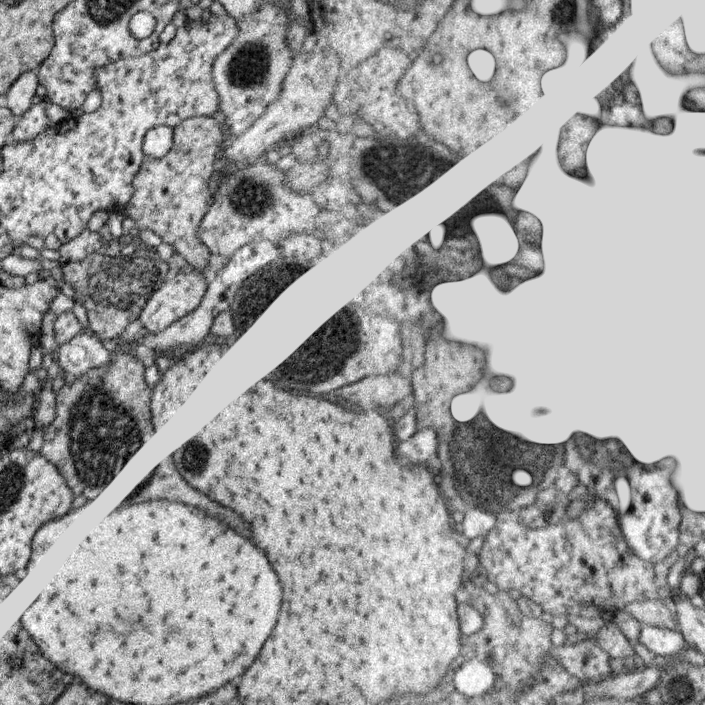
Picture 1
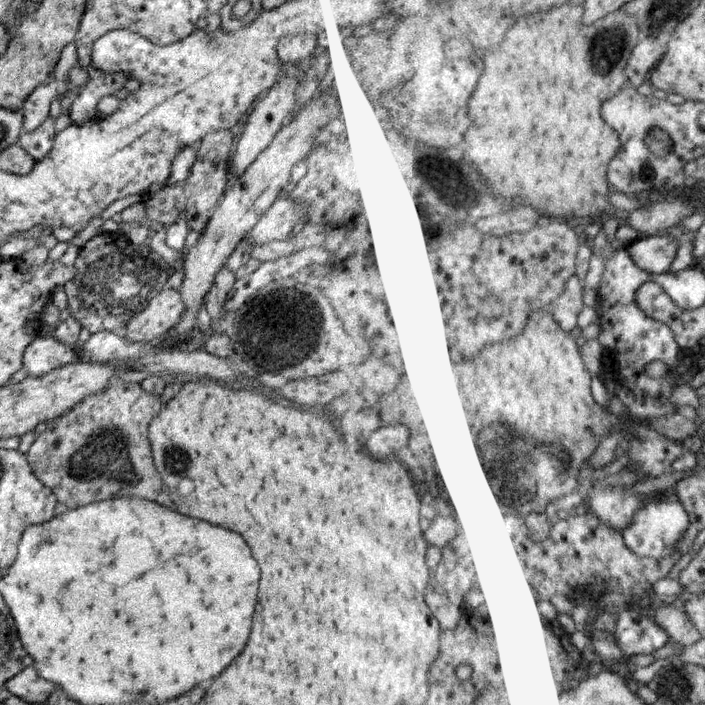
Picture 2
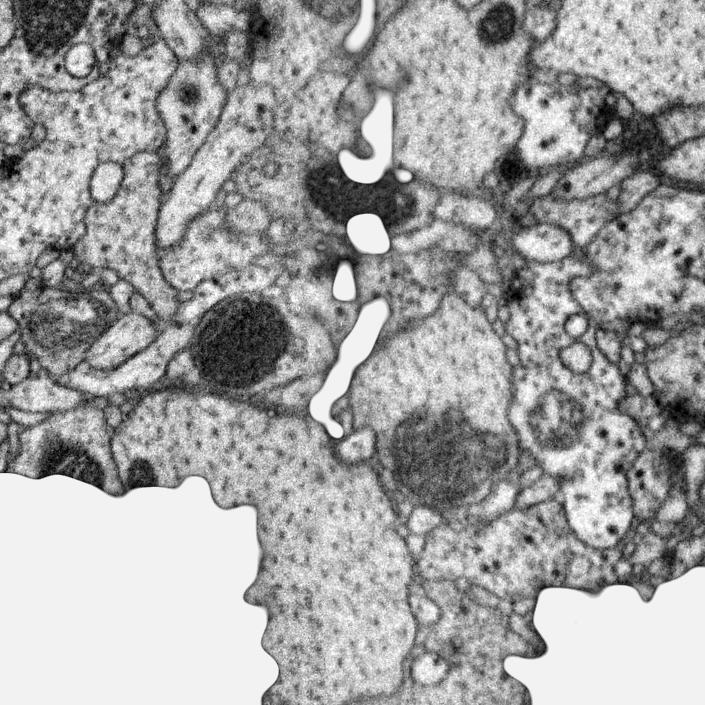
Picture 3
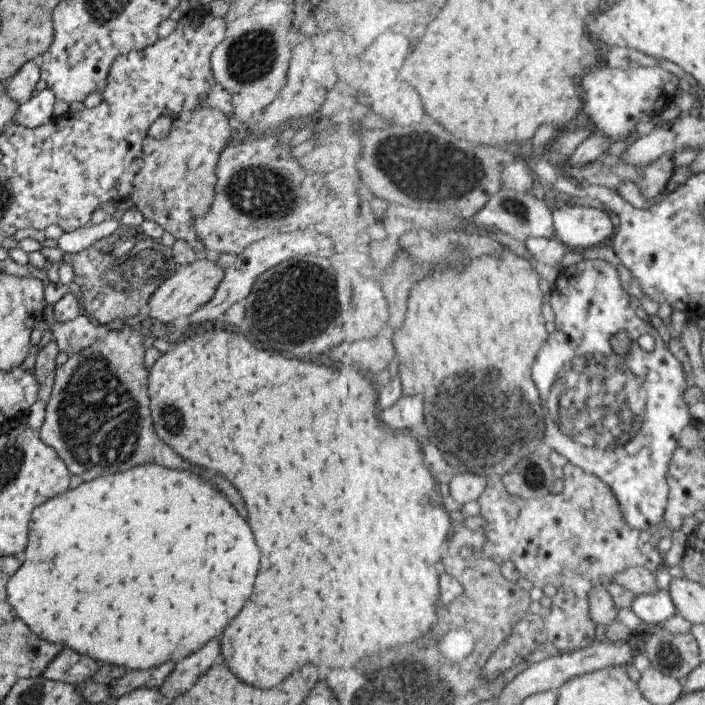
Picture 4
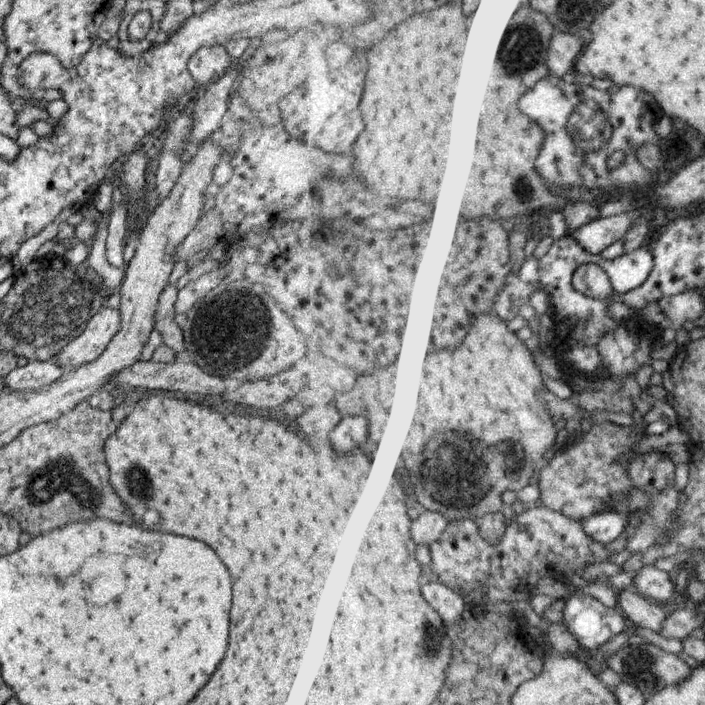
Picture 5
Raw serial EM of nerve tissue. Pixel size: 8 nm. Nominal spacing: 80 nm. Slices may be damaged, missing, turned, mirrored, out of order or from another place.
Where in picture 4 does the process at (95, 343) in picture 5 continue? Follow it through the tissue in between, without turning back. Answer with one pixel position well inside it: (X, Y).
(189, 287)

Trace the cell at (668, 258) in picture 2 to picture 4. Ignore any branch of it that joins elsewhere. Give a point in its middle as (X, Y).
(579, 228)

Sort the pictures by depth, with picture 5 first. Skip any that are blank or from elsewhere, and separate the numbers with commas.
5, 2, 3, 1, 4

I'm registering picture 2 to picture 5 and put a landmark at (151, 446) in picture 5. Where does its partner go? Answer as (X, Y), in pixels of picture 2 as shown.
(190, 436)

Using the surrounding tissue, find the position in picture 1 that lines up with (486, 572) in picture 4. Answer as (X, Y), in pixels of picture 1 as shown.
(506, 604)

